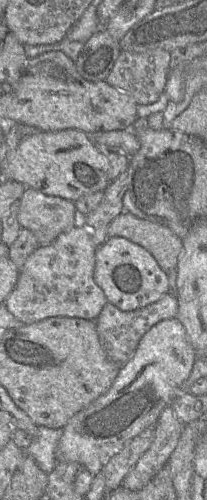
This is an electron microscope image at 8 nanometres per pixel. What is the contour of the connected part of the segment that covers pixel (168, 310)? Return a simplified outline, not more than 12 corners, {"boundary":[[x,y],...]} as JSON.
{"boundary":[[177,296],[122,311],[107,302],[95,320],[119,366],[157,323],[177,318]]}

